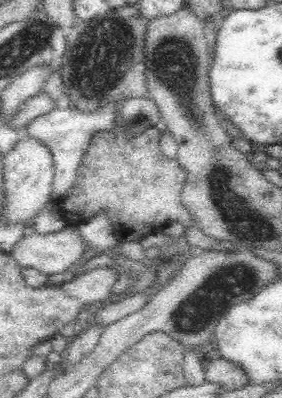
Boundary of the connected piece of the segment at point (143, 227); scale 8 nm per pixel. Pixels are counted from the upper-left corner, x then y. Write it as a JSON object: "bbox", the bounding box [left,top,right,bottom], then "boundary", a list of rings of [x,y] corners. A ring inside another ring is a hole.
{"bbox":[59,126,195,242],"boundary":[[[162,126],[154,127],[136,139],[121,136],[92,139],[77,167],[76,185],[59,206],[62,212],[82,215],[85,220],[105,215],[120,242],[140,241],[172,221],[186,228],[195,226],[194,216],[181,198],[186,183],[185,169],[176,158],[164,156],[159,142],[162,129]]]}

